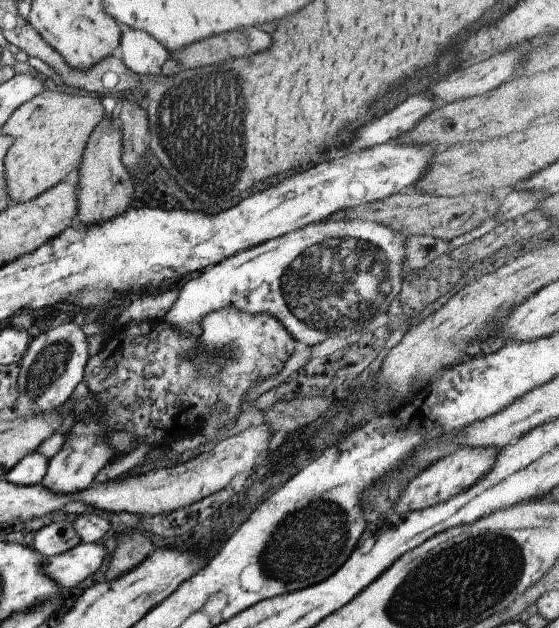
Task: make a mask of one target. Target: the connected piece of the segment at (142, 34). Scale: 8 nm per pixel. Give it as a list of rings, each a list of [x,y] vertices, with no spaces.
[[[128,27],[121,33],[117,54],[133,73],[158,75],[170,52],[148,31]]]

